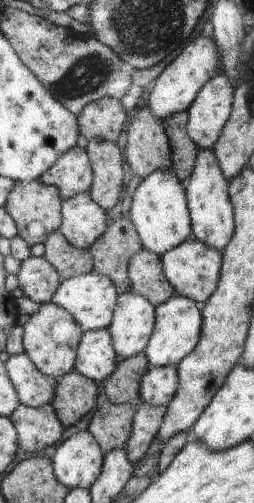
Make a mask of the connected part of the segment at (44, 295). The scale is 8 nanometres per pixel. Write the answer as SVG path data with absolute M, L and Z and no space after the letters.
M29 256L25 261L20 262L18 280L19 287L24 293L24 296L35 303L43 305L51 302L53 295L57 291L60 284L59 273L43 256Z

